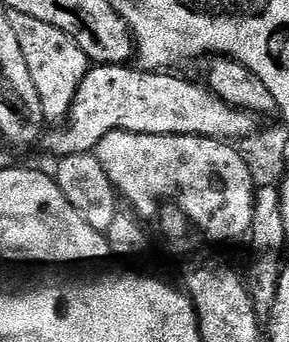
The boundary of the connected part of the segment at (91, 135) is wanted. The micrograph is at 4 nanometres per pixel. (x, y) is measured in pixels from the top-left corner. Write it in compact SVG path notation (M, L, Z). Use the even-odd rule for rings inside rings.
M94 64L76 88L70 110L54 130L47 129L40 139L55 159L73 153L97 151L100 140L112 130L141 134L195 134L201 138L241 140L260 129L259 115L231 106L201 81L189 82L174 72L148 70L134 64L111 66Z

